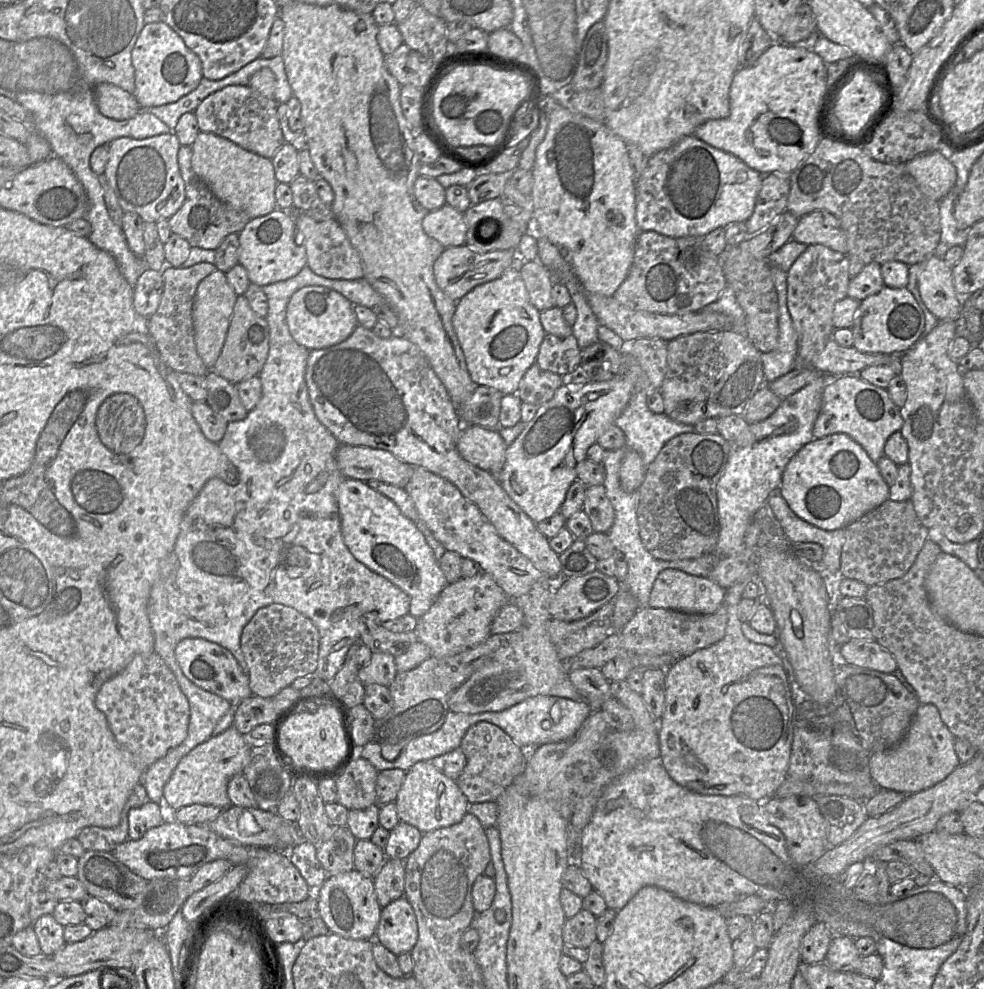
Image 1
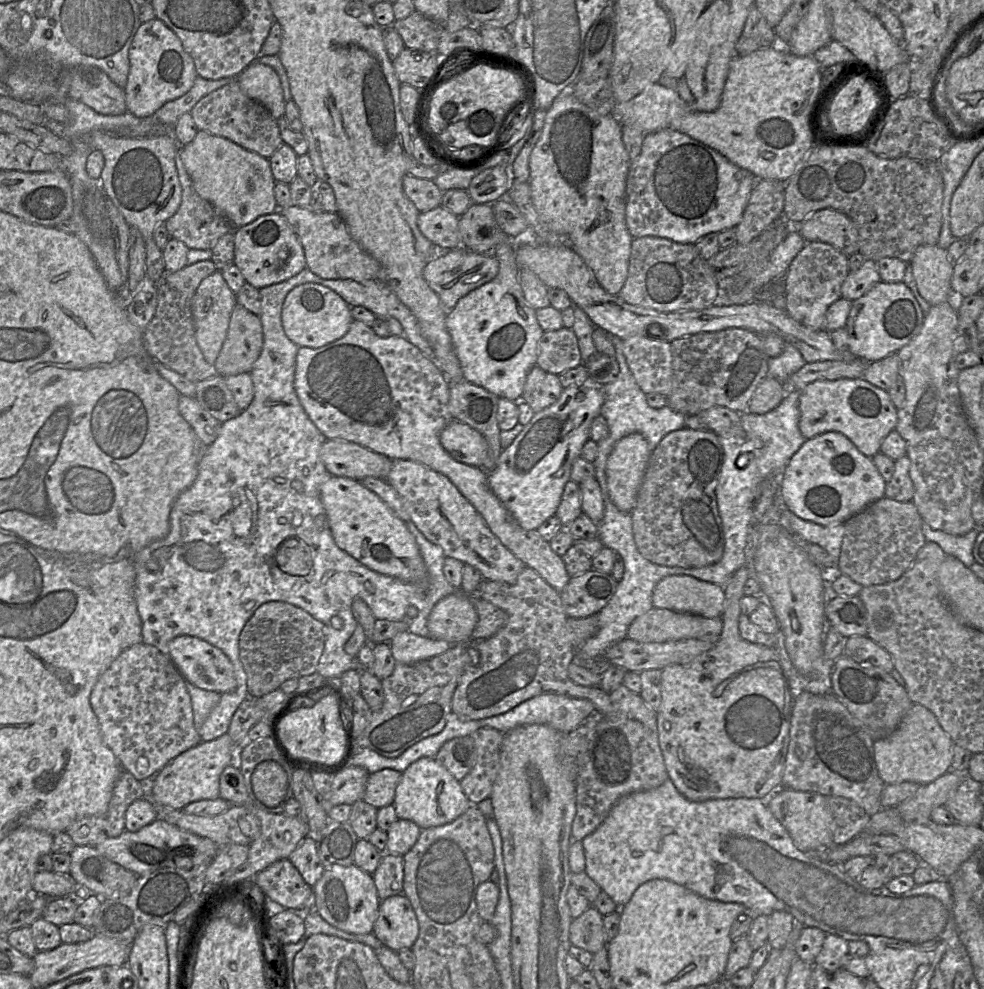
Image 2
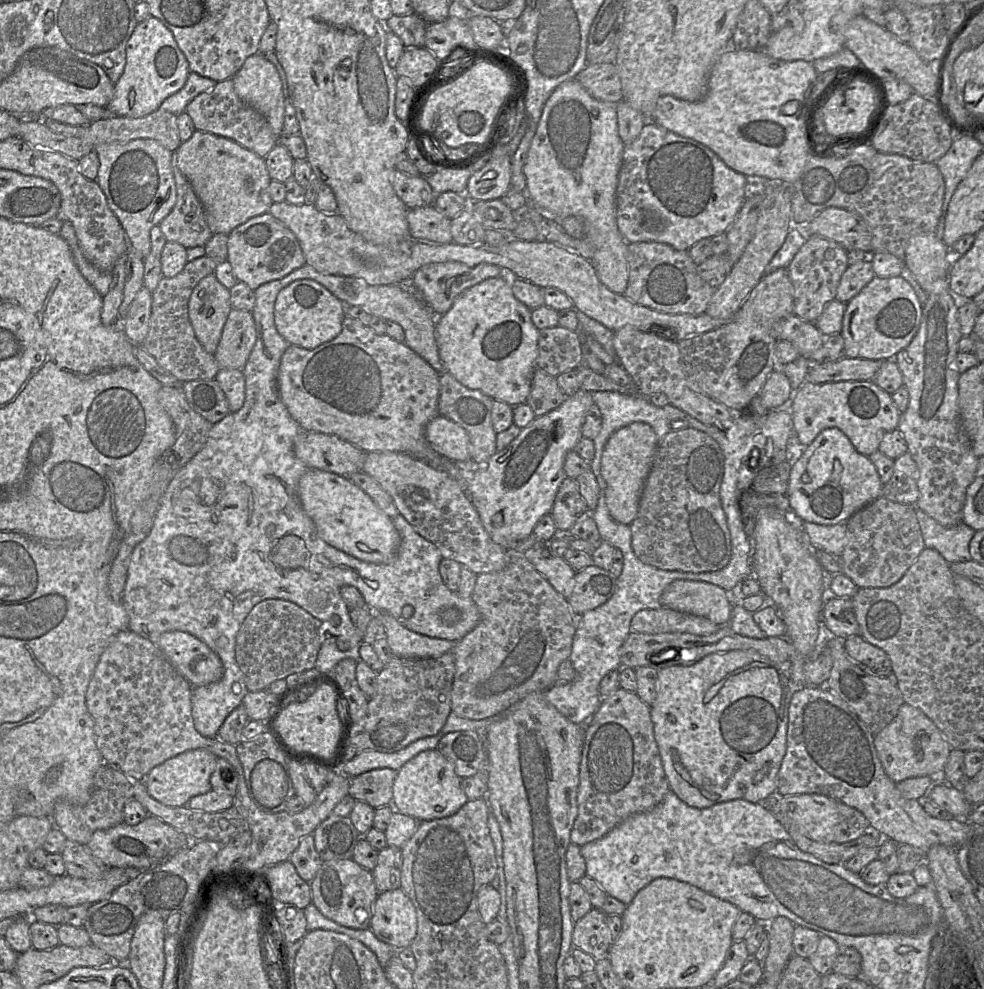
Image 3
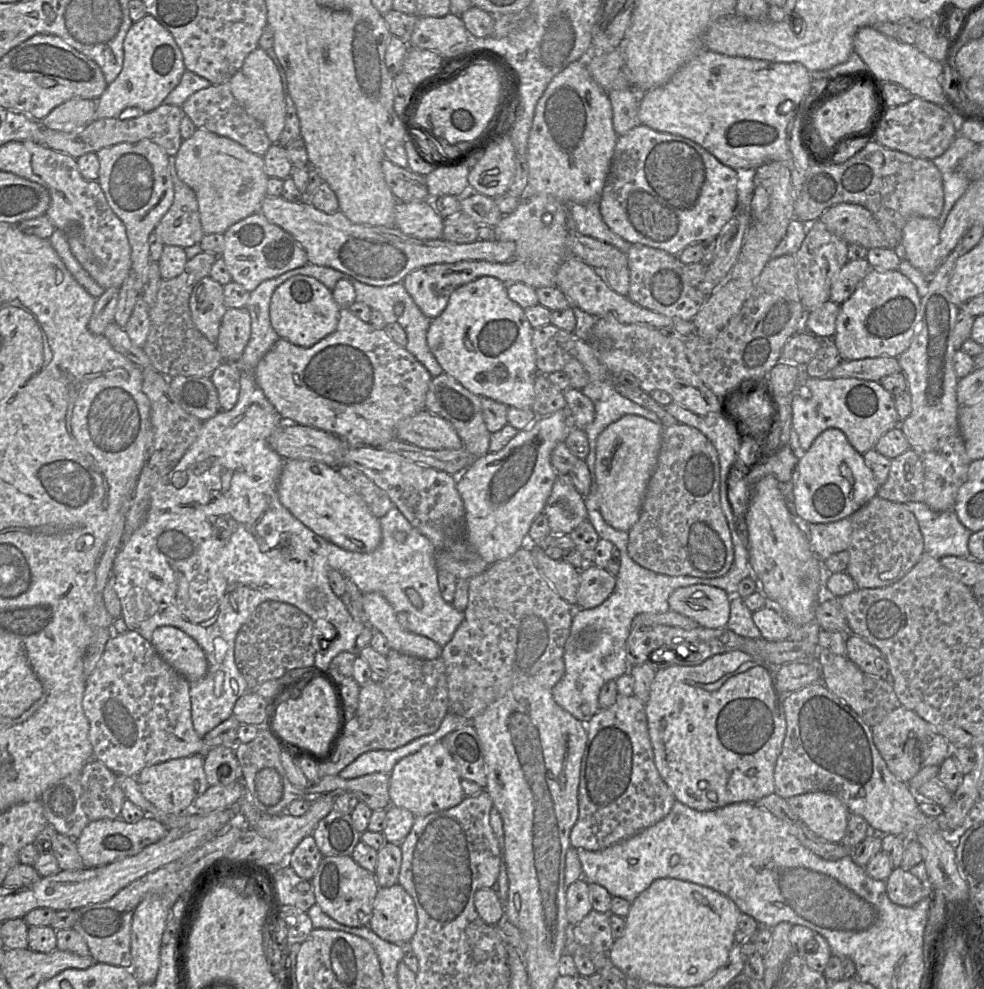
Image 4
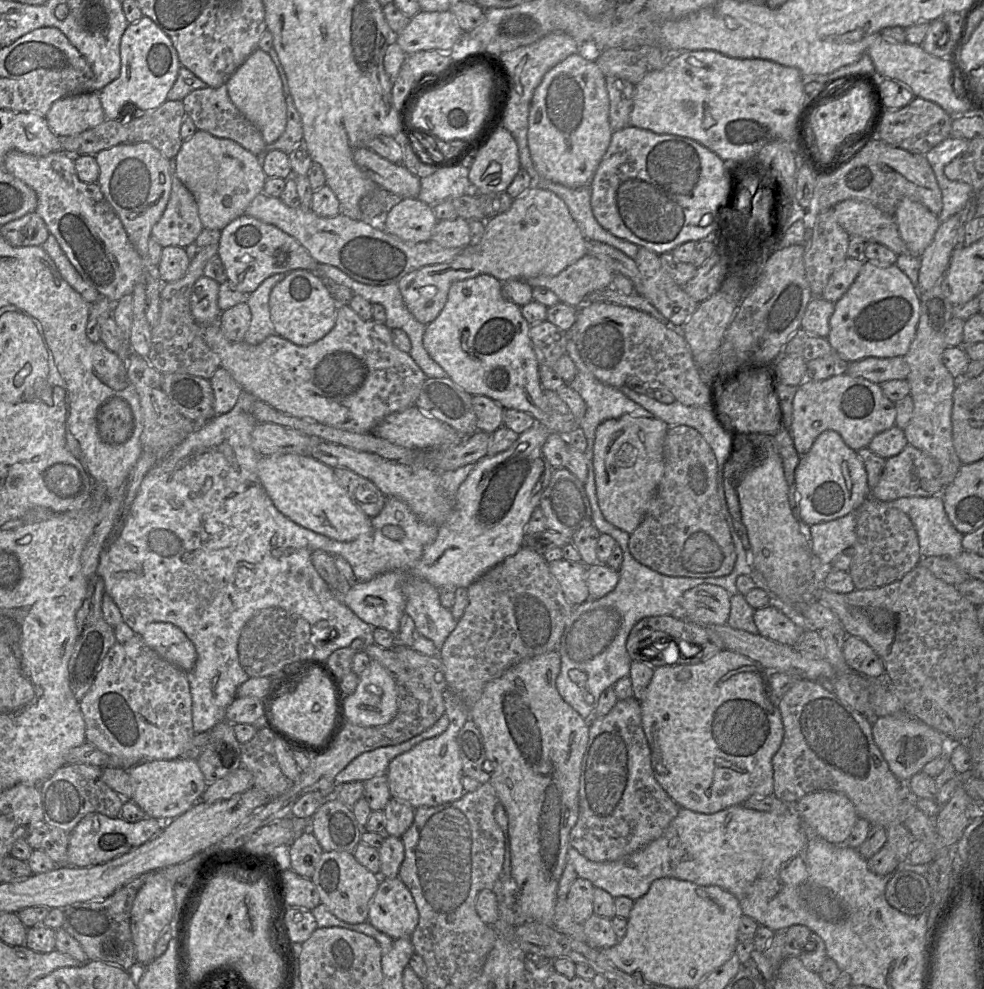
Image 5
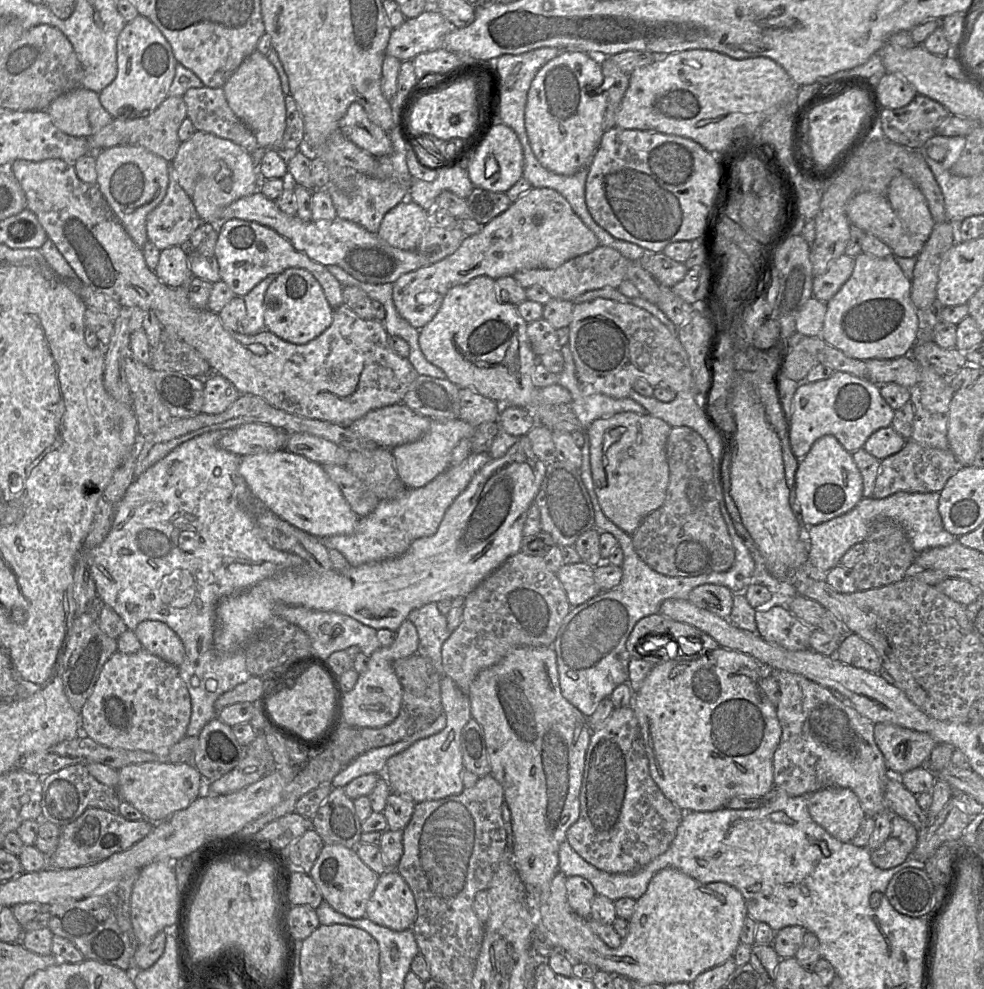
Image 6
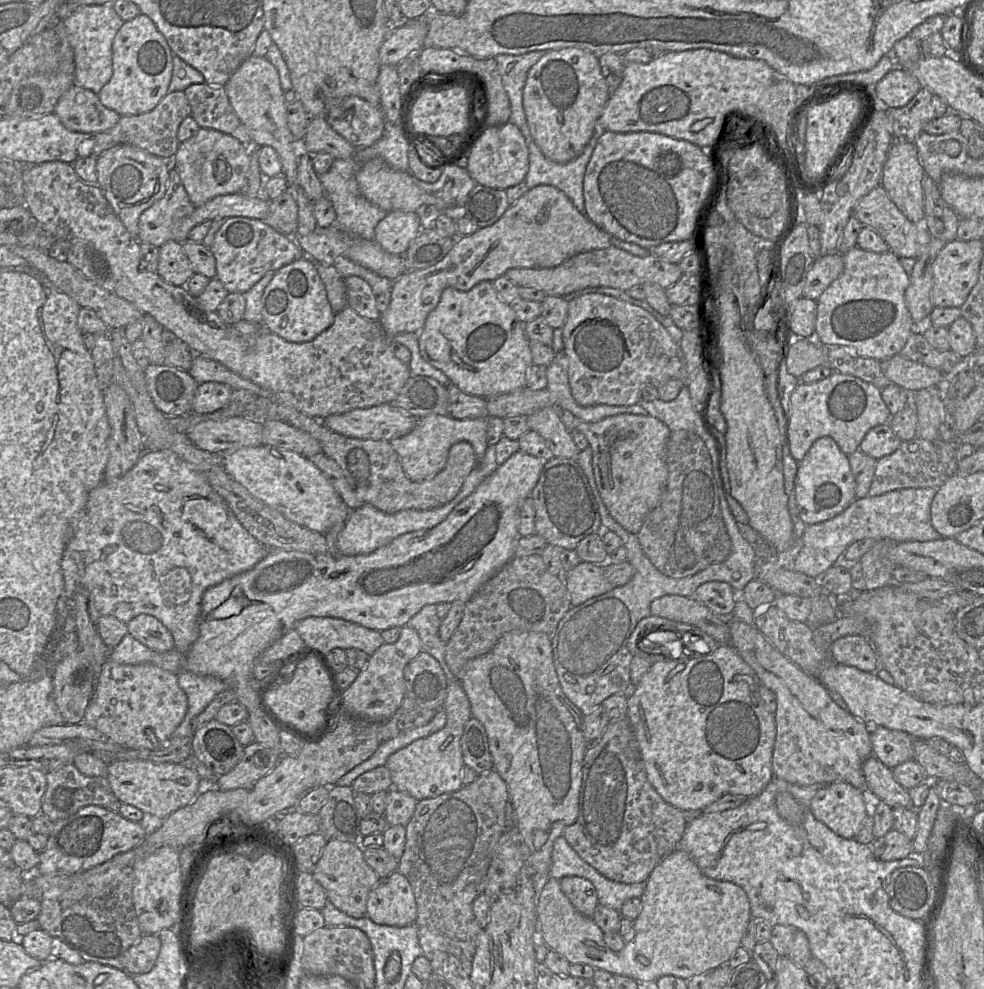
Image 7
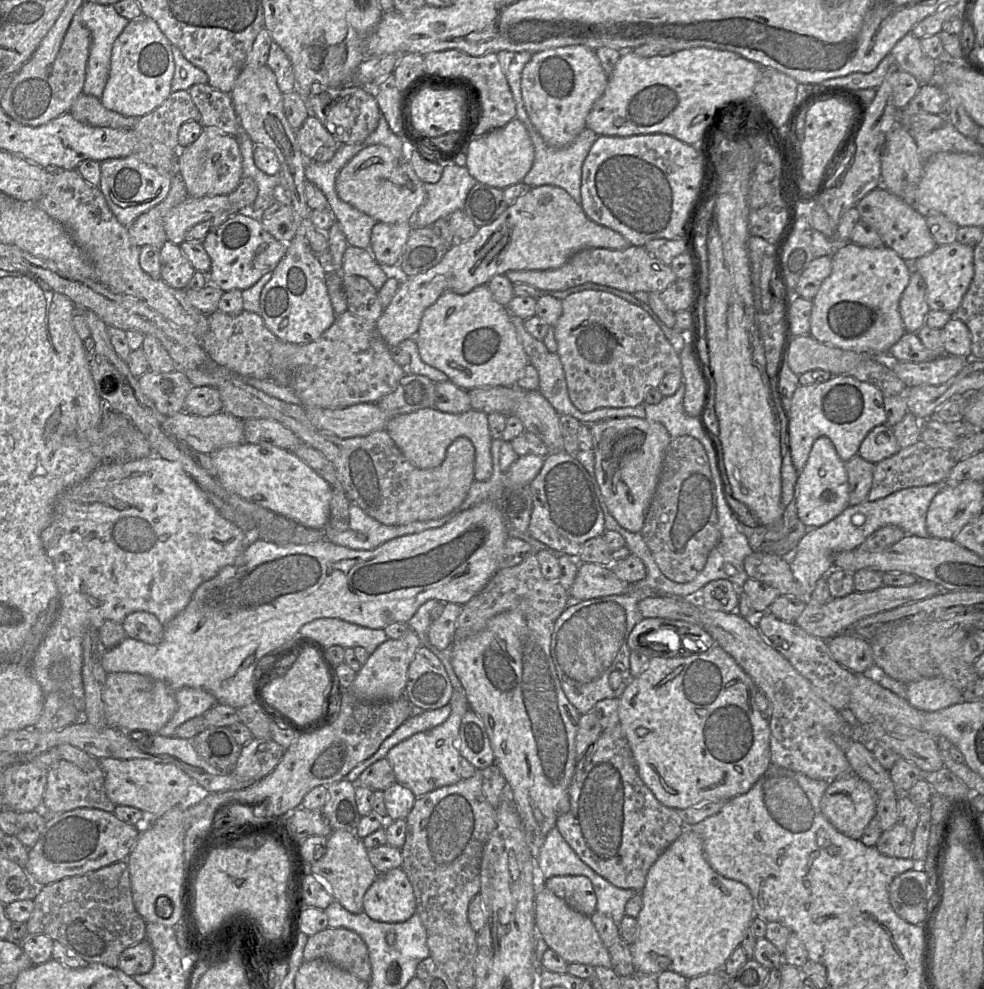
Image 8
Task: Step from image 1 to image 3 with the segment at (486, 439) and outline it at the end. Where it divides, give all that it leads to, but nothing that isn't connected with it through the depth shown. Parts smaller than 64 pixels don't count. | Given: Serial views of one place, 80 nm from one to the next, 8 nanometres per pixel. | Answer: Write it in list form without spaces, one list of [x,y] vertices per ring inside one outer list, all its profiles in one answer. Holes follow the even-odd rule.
[[[443,416],[432,419],[425,428],[429,445],[443,457],[457,463],[471,463],[469,436],[464,428]]]

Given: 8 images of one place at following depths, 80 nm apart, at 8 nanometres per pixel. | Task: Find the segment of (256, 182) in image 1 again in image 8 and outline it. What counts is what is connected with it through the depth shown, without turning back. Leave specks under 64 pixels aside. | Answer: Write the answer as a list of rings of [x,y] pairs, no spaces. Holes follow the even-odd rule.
[[[203,127],[194,143],[179,149],[177,174],[183,179],[190,197],[229,195],[243,178],[242,155],[236,137],[218,127]]]

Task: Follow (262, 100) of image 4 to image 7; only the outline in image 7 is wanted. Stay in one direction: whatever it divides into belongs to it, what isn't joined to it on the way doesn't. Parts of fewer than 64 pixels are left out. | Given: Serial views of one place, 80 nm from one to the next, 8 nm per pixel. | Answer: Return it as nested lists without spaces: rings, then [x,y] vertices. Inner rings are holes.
[[[251,55],[235,71],[224,87],[230,104],[247,128],[254,144],[272,147],[278,154],[282,164],[282,175],[286,178],[290,189],[300,189],[298,164],[301,142],[294,139],[288,127],[285,92],[281,88],[277,69],[265,56]]]

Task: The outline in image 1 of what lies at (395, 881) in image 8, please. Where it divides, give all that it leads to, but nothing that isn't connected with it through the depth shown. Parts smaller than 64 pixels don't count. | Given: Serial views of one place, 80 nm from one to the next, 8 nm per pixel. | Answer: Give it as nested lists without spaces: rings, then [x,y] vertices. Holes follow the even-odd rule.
[[[403,896],[381,909],[375,941],[394,953],[411,953],[418,940],[418,924],[415,912]]]

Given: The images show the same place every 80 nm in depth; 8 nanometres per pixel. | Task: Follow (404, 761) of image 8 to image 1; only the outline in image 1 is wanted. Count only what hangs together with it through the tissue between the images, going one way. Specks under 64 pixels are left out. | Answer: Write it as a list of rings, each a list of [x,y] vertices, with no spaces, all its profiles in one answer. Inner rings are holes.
[[[420,761],[407,772],[396,798],[398,817],[422,833],[459,823],[468,813],[469,801],[456,781],[447,777],[430,761]]]

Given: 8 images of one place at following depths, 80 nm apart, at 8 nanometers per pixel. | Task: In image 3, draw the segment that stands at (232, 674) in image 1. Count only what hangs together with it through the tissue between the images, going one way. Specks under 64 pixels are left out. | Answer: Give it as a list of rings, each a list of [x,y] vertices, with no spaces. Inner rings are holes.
[[[187,632],[162,633],[158,648],[173,668],[193,687],[211,684],[223,677],[224,668],[218,655]]]

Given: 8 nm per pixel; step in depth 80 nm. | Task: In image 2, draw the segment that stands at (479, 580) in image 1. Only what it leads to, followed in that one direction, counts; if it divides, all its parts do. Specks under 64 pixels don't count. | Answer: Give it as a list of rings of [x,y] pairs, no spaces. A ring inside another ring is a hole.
[[[459,590],[438,601],[428,616],[429,637],[452,645],[467,642],[478,622],[470,596]]]

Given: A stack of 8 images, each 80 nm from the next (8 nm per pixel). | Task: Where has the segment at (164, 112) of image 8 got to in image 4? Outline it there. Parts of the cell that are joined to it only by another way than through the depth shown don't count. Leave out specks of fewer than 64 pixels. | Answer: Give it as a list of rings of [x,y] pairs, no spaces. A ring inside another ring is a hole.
[[[162,103],[155,110],[142,113],[137,118],[123,117],[121,115],[116,118],[99,119],[81,130],[70,133],[42,127],[41,131],[39,131],[39,141],[36,141],[36,143],[77,159],[87,153],[96,153],[105,147],[120,143],[136,143],[143,139],[148,139],[160,146],[168,156],[176,156],[183,141],[180,134],[180,123],[184,116],[185,113],[180,106]]]

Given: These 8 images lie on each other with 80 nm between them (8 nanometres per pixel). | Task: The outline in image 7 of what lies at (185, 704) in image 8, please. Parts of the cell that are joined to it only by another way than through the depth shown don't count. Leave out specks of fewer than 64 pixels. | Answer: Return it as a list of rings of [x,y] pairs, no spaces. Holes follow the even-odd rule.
[[[187,670],[177,673],[178,684],[187,695],[188,708],[173,737],[192,737],[192,719],[202,713],[221,691],[228,689],[223,680],[205,675],[197,675]]]

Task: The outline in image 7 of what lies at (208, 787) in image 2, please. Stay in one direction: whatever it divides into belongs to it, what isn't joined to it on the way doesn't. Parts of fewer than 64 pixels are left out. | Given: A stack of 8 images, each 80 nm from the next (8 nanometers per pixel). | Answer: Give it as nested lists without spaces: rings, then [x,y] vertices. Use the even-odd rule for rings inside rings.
[[[120,760],[108,763],[109,784],[121,801],[143,811],[150,820],[164,820],[171,813],[192,802],[198,793],[201,777],[189,764]]]

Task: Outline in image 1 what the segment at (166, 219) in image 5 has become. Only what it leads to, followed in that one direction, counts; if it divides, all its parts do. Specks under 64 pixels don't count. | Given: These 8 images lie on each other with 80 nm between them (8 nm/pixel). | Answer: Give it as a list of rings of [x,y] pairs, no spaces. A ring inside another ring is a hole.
[[[180,146],[178,165],[185,184],[185,201],[168,220],[171,233],[188,241],[191,247],[216,250],[231,233],[240,233],[251,220],[245,212],[235,210],[217,199],[209,188],[197,177],[191,166],[192,149]]]

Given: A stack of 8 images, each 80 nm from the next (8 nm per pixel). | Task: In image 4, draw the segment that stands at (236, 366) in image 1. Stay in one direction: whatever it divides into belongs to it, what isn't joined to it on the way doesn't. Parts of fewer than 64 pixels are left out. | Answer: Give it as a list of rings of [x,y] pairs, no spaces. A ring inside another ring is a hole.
[[[228,308],[222,318],[216,342],[223,362],[238,362],[250,335],[251,318],[247,308]]]

